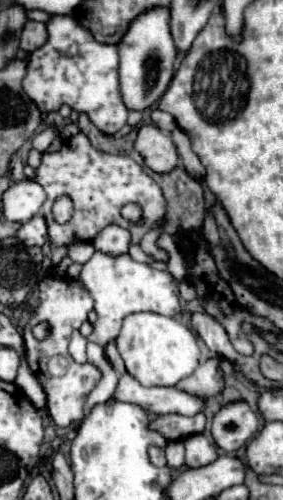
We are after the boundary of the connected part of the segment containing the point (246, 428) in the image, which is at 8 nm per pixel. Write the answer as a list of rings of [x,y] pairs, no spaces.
[[[233,400],[225,404],[211,424],[211,436],[225,452],[235,452],[245,446],[259,428],[259,418],[245,400]]]

